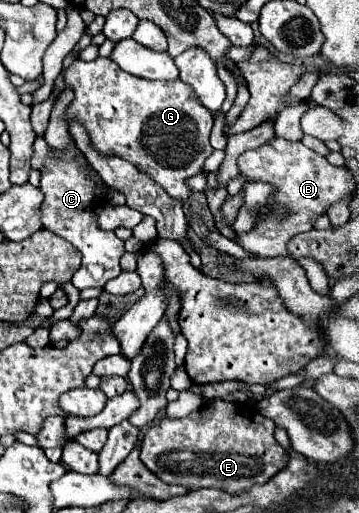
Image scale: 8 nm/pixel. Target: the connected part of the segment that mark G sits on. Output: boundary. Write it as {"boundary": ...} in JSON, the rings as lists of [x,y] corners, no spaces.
{"boundary":[[[97,57],[91,63],[85,63],[81,59],[75,59],[67,69],[61,73],[63,77],[63,91],[73,91],[73,101],[65,109],[67,125],[79,123],[85,127],[89,135],[91,147],[103,155],[103,157],[123,157],[125,161],[131,161],[141,173],[147,173],[155,183],[159,183],[169,197],[177,197],[179,201],[187,201],[193,193],[189,189],[187,179],[197,175],[203,169],[205,159],[213,153],[213,147],[209,143],[211,127],[213,127],[213,115],[203,105],[199,105],[199,99],[195,93],[185,85],[183,81],[149,81],[135,75],[125,73],[115,65],[115,61]]]}

